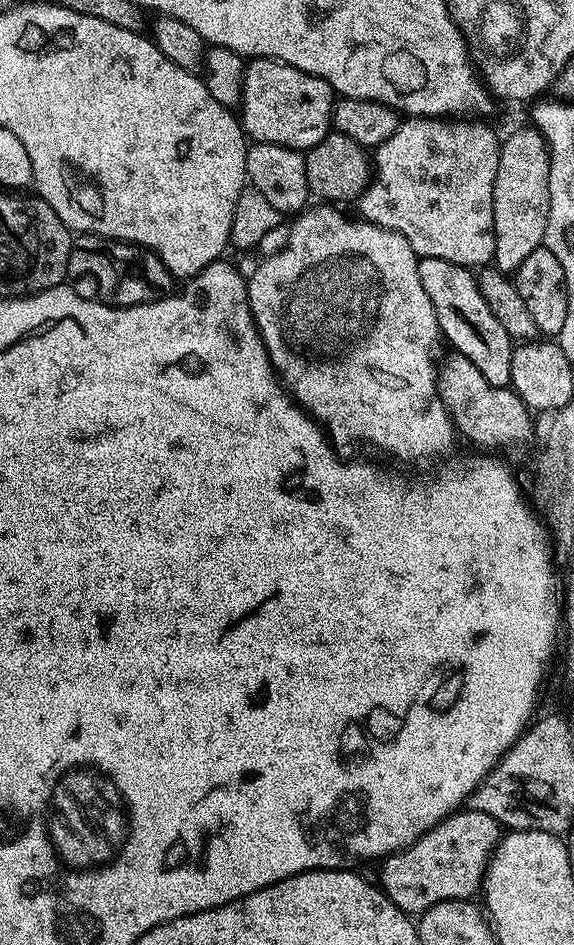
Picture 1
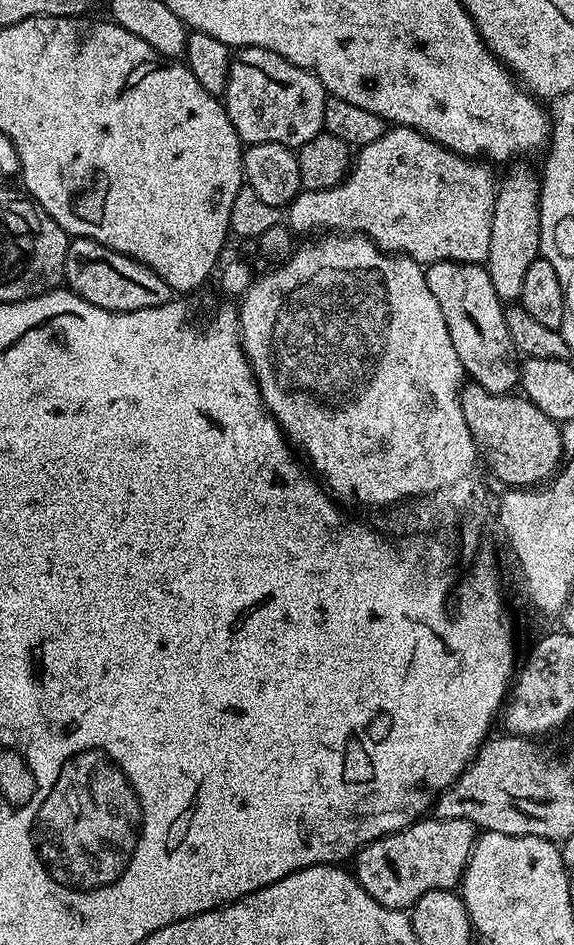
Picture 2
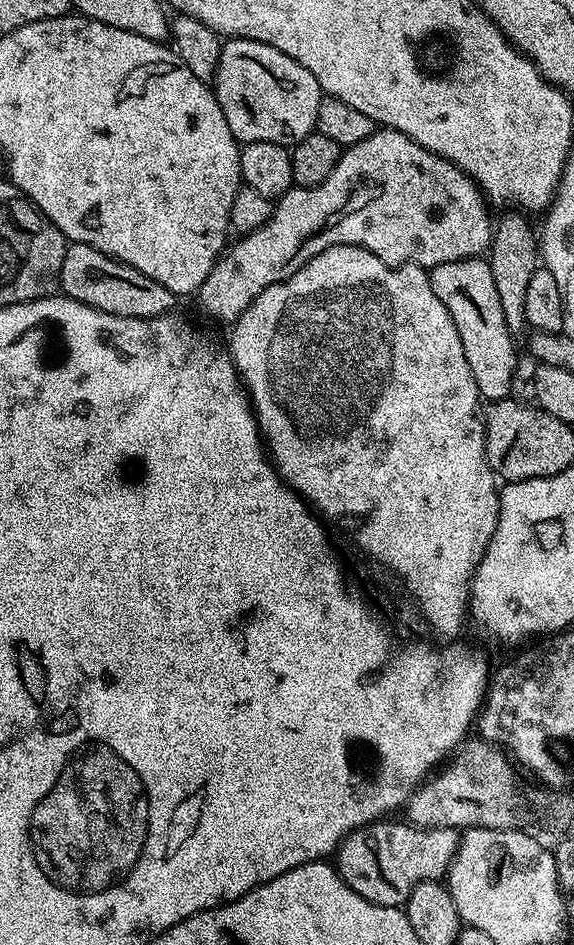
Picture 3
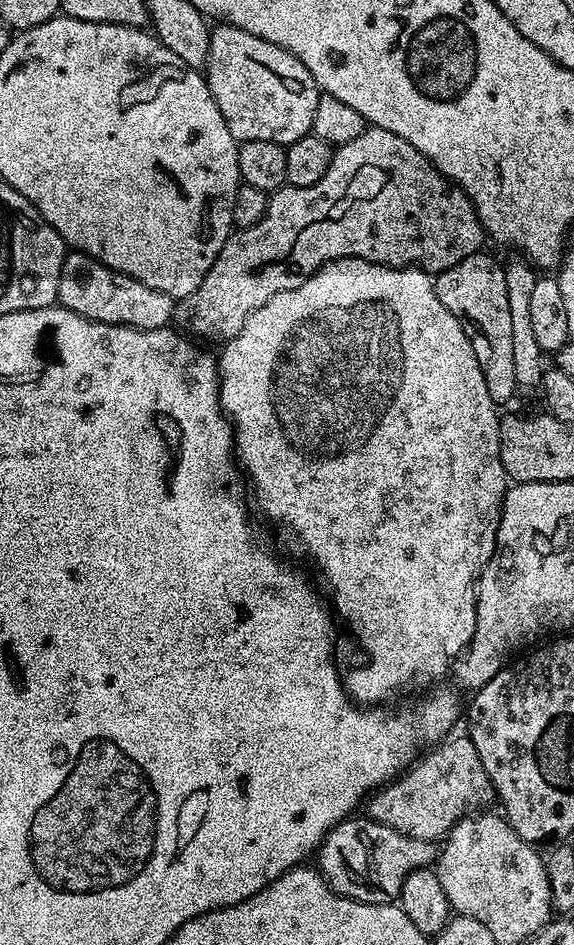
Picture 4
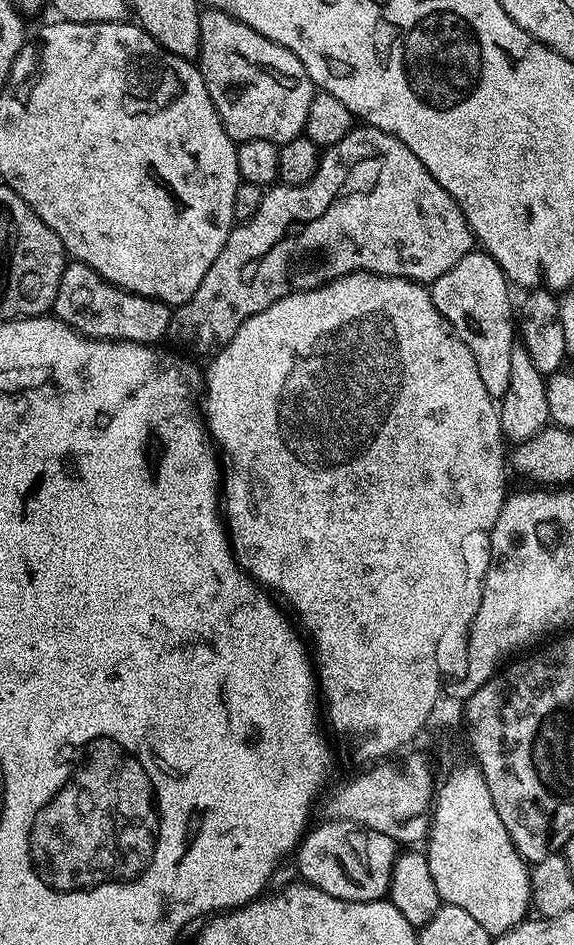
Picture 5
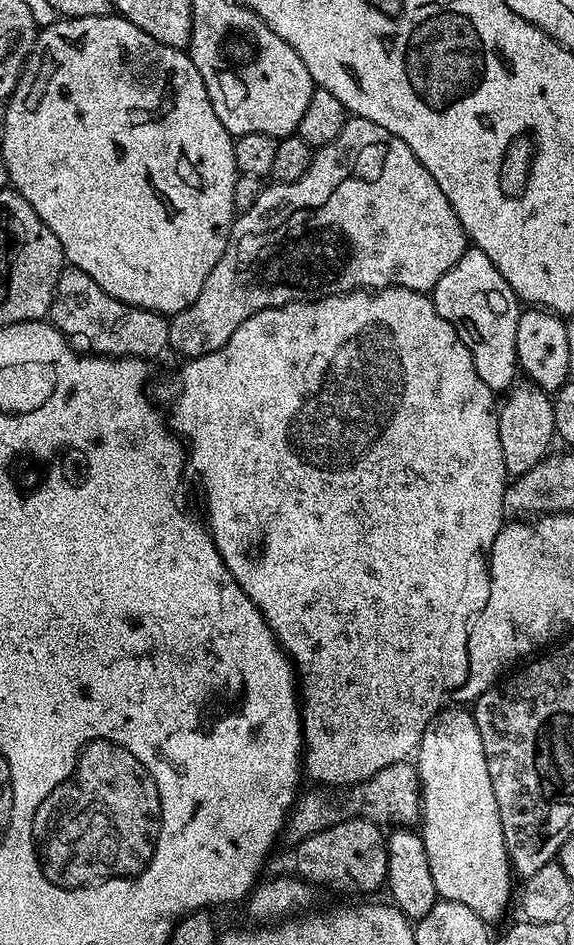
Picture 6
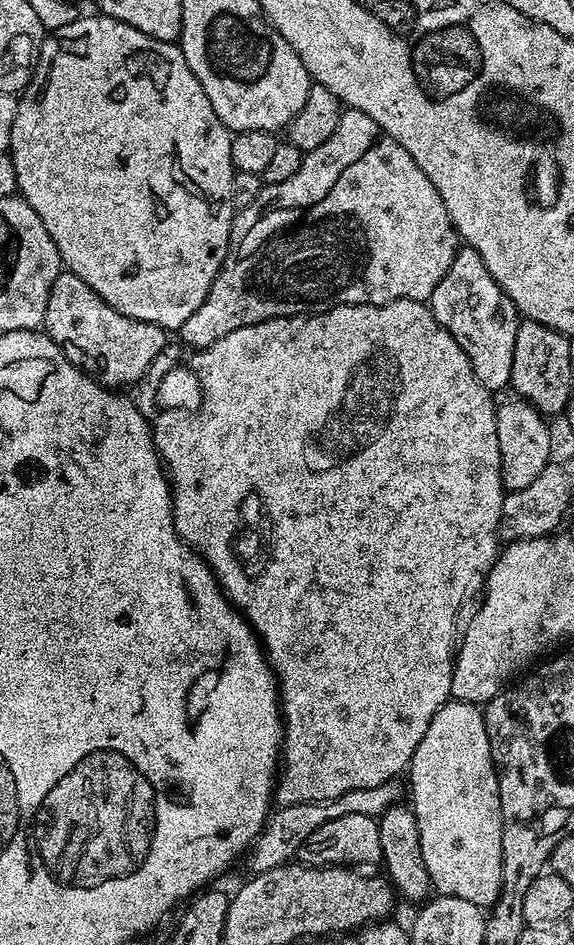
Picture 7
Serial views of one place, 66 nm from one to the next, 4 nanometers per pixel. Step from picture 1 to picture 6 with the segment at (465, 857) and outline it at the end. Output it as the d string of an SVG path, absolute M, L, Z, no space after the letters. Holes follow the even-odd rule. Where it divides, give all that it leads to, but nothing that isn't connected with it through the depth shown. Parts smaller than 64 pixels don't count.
M354 819L346 822L338 822L310 838L306 838L301 844L295 845L296 869L295 875L299 879L313 885L325 884L336 892L376 892L385 887L388 878L388 845L381 825L372 824L368 820Z

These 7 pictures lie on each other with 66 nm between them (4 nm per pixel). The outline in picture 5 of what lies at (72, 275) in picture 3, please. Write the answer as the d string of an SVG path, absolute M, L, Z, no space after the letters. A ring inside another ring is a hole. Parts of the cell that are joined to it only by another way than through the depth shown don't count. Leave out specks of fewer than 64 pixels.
M77 260L65 263L51 311L56 319L91 340L129 340L153 346L167 337L173 314L173 309L162 301L122 290Z

